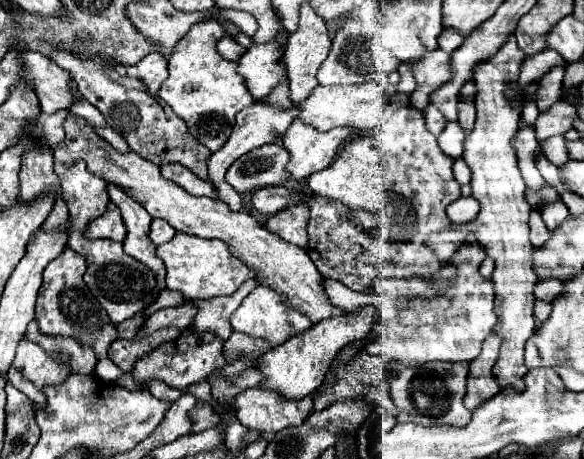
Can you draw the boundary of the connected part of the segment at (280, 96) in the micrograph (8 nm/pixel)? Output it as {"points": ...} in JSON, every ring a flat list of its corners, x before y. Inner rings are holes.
{"points":[[288,78,284,80,284,82,280,82,266,98,262,98,260,102,268,102,270,106,276,106,276,108,280,108,280,110,288,110,288,108,292,108,294,104,290,102,290,98,288,98]]}

